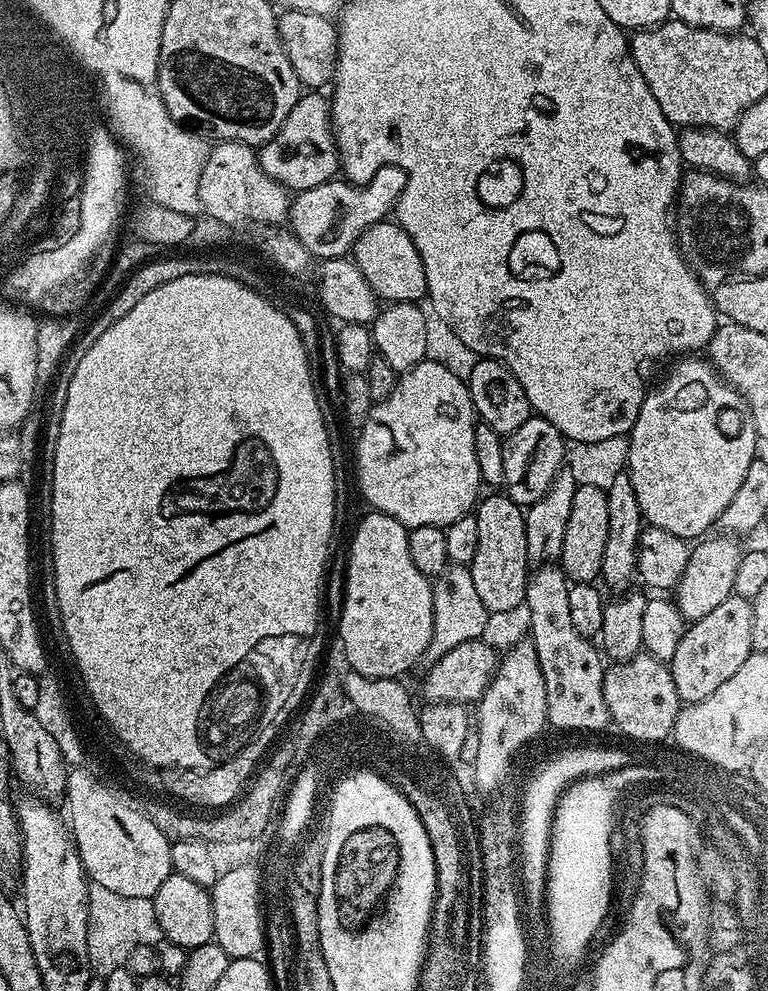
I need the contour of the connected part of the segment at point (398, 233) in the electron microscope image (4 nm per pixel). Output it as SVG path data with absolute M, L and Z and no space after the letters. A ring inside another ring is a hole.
M381 222L367 228L358 238L354 259L358 270L362 270L381 301L401 304L420 302L427 297L426 270L422 266L418 246L414 246L410 234L406 234L406 230L402 230L399 224Z

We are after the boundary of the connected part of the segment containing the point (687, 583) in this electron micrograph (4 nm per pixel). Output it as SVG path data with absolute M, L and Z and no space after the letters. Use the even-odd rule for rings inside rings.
M728 534L719 535L709 535L691 545L686 570L682 570L682 578L674 589L676 608L683 614L685 621L706 618L710 610L715 610L735 593L735 575L742 555L741 541Z

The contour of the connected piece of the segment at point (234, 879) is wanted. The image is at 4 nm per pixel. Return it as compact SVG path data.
M248 864L229 872L221 871L210 889L214 910L214 942L232 960L250 960L261 955L264 946L265 917L262 915L261 873Z

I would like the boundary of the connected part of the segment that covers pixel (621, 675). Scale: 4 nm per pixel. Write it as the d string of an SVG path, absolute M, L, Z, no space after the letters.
M641 650L629 660L612 662L604 670L604 693L609 721L632 740L668 740L682 707L672 669L665 661Z

